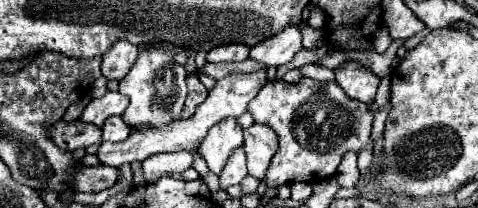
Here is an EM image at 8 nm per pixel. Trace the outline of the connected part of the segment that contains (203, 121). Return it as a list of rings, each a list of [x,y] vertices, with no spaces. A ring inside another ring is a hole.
[[[266,71],[248,73],[248,75],[236,73],[236,75],[228,75],[224,79],[218,79],[216,85],[214,85],[214,89],[208,93],[206,101],[196,109],[196,113],[190,119],[180,119],[180,121],[174,121],[174,123],[164,125],[160,129],[132,131],[130,137],[124,143],[102,143],[100,149],[98,149],[98,159],[104,165],[120,167],[122,163],[144,161],[144,159],[148,159],[148,157],[152,157],[156,153],[182,151],[182,149],[198,147],[212,125],[216,125],[218,121],[226,119],[226,117],[240,117],[246,111],[248,103],[256,97],[256,93],[260,91],[260,87],[264,87],[264,83],[266,83]]]

